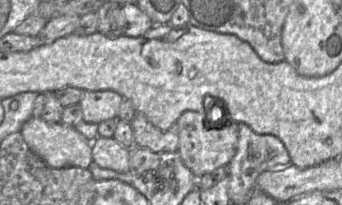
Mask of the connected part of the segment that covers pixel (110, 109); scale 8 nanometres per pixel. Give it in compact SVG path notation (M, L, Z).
M112 90L84 91L79 102L83 120L100 124L103 121L118 118L120 105L124 97Z

